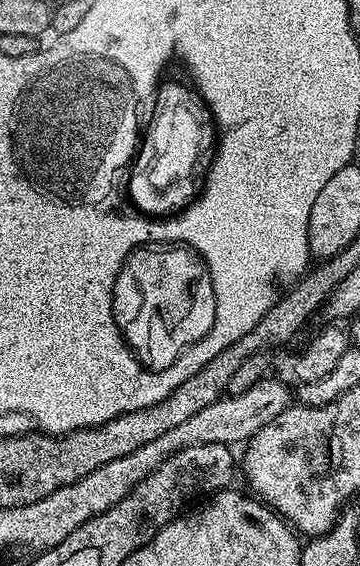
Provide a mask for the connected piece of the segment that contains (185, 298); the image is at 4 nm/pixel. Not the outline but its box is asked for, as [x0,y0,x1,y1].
[113,245,215,371]

